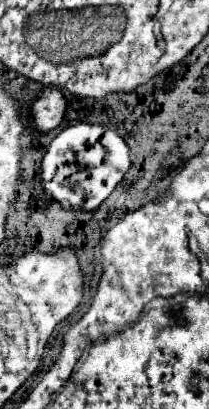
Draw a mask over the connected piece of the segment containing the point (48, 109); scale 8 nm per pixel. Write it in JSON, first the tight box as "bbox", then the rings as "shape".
{"bbox":[32,87,66,131],"shape":[[[46,87],[44,93],[36,99],[36,103],[32,107],[38,129],[50,131],[50,129],[58,127],[64,117],[64,109],[66,109],[64,95],[54,87]]]}

